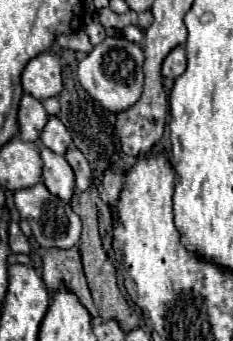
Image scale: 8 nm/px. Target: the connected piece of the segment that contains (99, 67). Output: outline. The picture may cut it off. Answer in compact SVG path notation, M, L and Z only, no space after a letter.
M106 38L86 54L78 64L78 82L80 86L108 112L120 114L132 108L144 90L144 54L138 44L128 42L126 38Z

